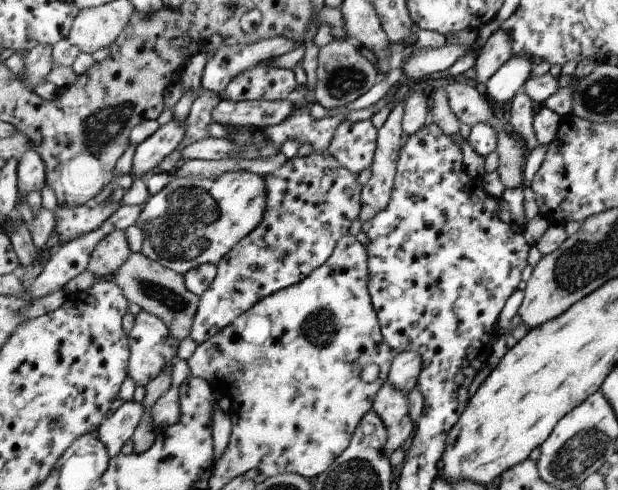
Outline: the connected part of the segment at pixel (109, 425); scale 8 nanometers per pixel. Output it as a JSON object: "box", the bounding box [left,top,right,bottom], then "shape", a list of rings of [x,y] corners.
{"box":[98,401,144,457],"shape":[[[126,401],[104,421],[98,431],[110,457],[118,456],[122,446],[132,439],[144,418],[144,406],[136,401]]]}

